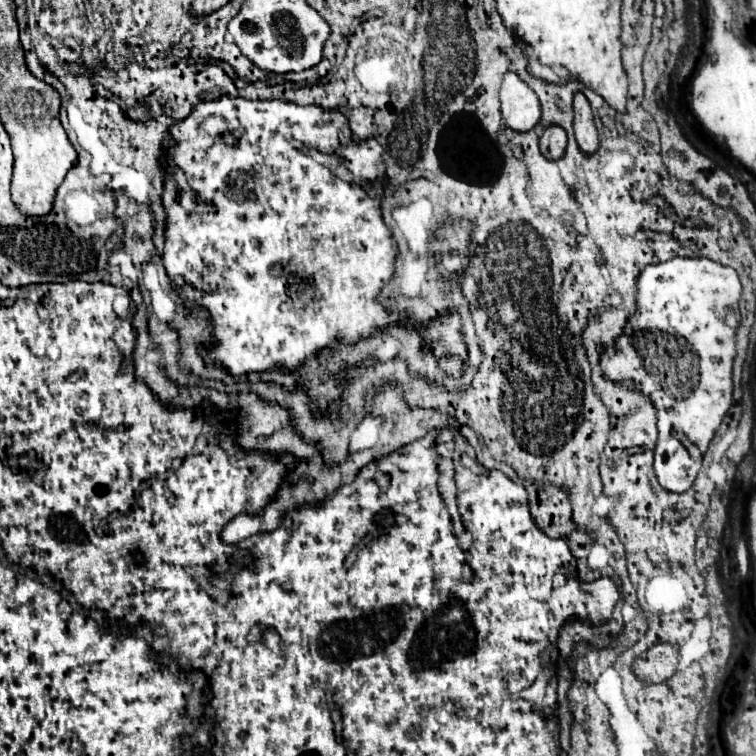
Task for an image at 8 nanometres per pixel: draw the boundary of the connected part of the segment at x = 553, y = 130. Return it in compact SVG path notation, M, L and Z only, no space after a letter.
M548 126L544 130L544 134L540 136L540 152L550 158L550 160L558 160L562 158L566 148L566 132L562 126Z

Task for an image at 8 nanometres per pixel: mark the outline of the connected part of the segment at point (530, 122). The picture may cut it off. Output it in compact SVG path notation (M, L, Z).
M506 72L500 86L502 116L506 126L526 132L540 122L540 102L534 90L516 72Z

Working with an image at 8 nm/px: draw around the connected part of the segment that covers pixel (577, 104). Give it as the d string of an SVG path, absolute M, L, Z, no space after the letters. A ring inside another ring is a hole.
M582 92L574 94L574 134L580 150L592 154L598 150L600 140L598 140L598 130L594 124L594 114L590 108L590 102Z

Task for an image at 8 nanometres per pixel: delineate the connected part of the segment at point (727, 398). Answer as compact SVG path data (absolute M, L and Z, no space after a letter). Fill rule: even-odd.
M672 258L662 264L650 264L638 274L636 312L628 318L624 334L600 352L600 370L606 380L630 380L654 404L658 420L654 472L658 482L670 492L686 492L700 470L700 464L688 452L684 438L704 454L722 424L724 414L732 406L732 362L736 356L734 336L740 324L738 300L740 280L736 270L730 266L718 264L710 258ZM638 340L644 340L642 352L638 352Z

